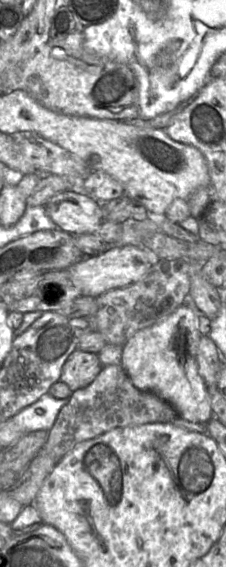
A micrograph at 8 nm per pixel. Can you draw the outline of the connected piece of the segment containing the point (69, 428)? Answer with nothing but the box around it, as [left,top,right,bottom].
[42,364,207,461]

